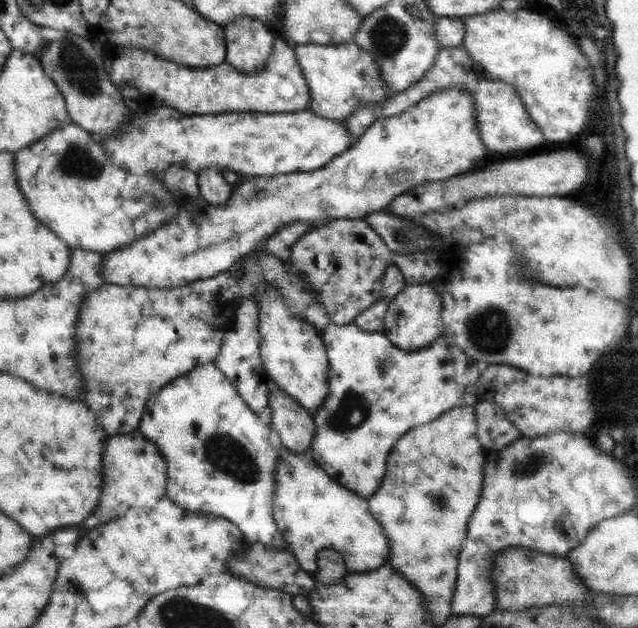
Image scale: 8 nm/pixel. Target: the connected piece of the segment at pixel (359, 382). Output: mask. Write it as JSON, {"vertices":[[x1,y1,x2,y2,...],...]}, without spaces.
{"vertices":[[330,322,330,325,322,332,322,339,326,348,327,360,329,365,328,370,328,385,329,392,323,401,322,407,319,407,316,412,312,413,314,422,314,437,309,451,310,456,330,477,341,483,346,489,357,493,360,497,370,498,374,492,380,487,382,478,386,471,386,463,388,463,388,455,390,450,397,439,406,433,406,430,416,426,430,423,436,419,441,413,448,411,453,407,460,407,464,405,473,406,478,399,477,393,479,377,481,374,482,365,478,361,474,361,470,356,467,356,463,351,454,343,450,338,445,335,440,336,436,341,432,342,429,346,423,347,421,350,416,351,402,351,396,347,387,337,380,331,369,332,360,329,356,324,338,325]]}

